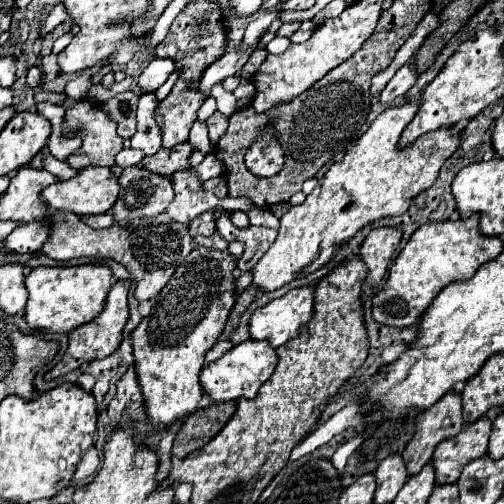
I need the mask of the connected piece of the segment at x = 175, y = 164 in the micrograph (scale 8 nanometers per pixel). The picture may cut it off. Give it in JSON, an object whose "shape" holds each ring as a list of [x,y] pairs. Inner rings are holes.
{"shape":[[[189,143],[177,145],[173,149],[159,149],[153,157],[145,157],[139,167],[147,169],[157,175],[173,175],[179,169],[185,169],[189,165],[189,155],[193,153],[193,147]]]}

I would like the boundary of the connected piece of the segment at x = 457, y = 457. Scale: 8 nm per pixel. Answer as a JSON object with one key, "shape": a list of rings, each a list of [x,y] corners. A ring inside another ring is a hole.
{"shape":[[[483,415],[469,427],[465,427],[459,435],[441,441],[433,453],[433,467],[437,483],[455,483],[461,475],[461,469],[487,453],[487,441],[491,433],[491,421]]]}

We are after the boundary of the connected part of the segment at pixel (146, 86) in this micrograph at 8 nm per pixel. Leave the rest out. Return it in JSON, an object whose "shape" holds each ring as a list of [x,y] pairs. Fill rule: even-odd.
{"shape":[[[155,57],[139,75],[139,87],[143,89],[143,93],[155,93],[173,71],[175,71],[175,63],[171,59]]]}

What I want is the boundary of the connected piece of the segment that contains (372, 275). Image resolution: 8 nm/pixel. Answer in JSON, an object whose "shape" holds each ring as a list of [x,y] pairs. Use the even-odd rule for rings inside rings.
{"shape":[[[379,227],[373,229],[359,251],[359,257],[365,261],[367,265],[367,279],[363,281],[363,291],[369,291],[371,287],[375,287],[375,283],[379,283],[385,273],[387,273],[387,265],[397,249],[401,241],[401,231],[393,229],[393,227]]]}

